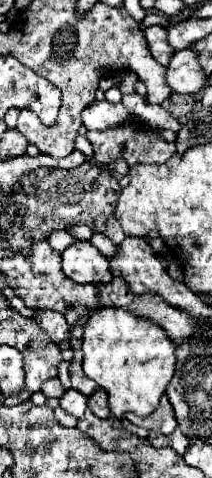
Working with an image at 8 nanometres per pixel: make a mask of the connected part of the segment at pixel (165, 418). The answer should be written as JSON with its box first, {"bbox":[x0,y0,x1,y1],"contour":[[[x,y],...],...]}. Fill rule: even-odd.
{"bbox":[124,395,177,433],"contour":[[[162,395],[159,401],[158,409],[148,415],[148,417],[138,417],[134,413],[126,413],[124,415],[130,423],[144,427],[148,431],[160,431],[160,433],[172,433],[177,427],[177,421],[174,414],[174,409],[170,404],[167,395]]]}

